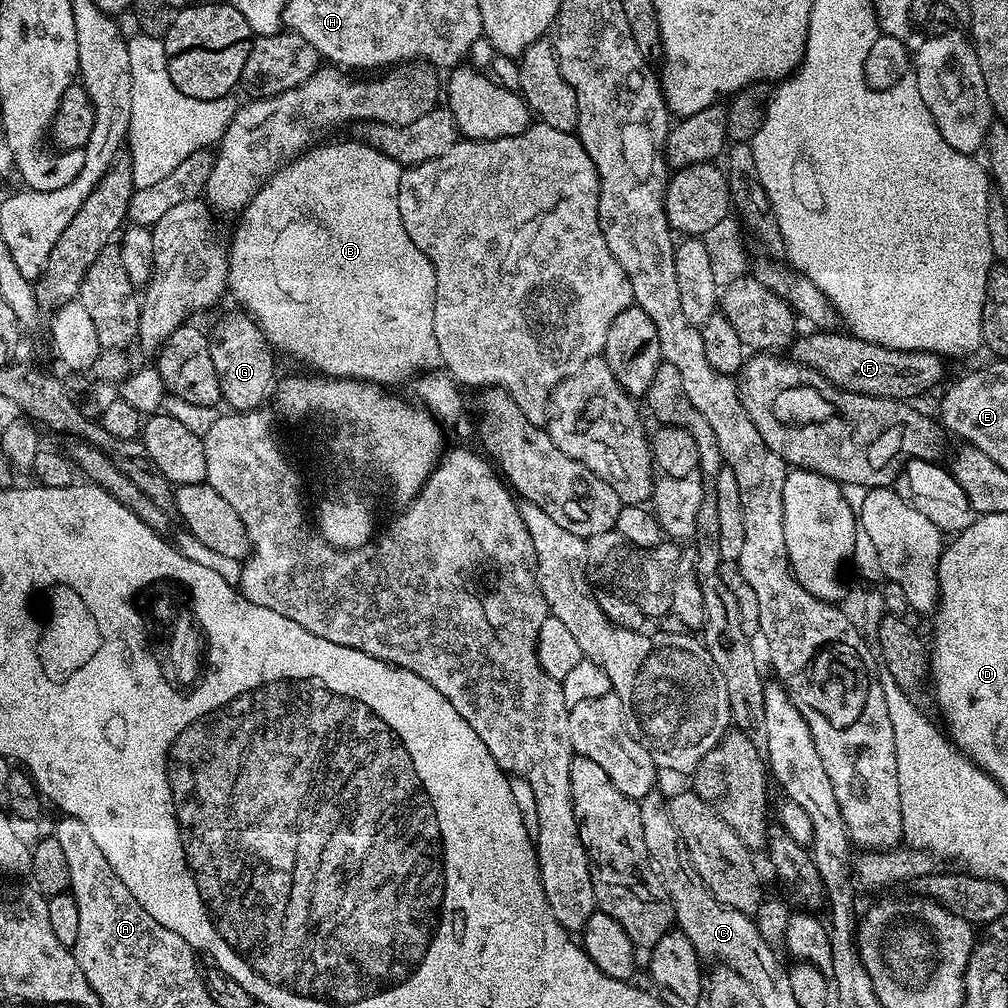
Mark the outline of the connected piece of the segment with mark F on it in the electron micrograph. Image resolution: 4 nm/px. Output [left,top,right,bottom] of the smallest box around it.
[791,330,946,402]

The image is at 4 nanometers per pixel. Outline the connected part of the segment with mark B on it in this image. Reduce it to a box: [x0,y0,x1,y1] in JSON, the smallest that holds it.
[228,140,442,382]

